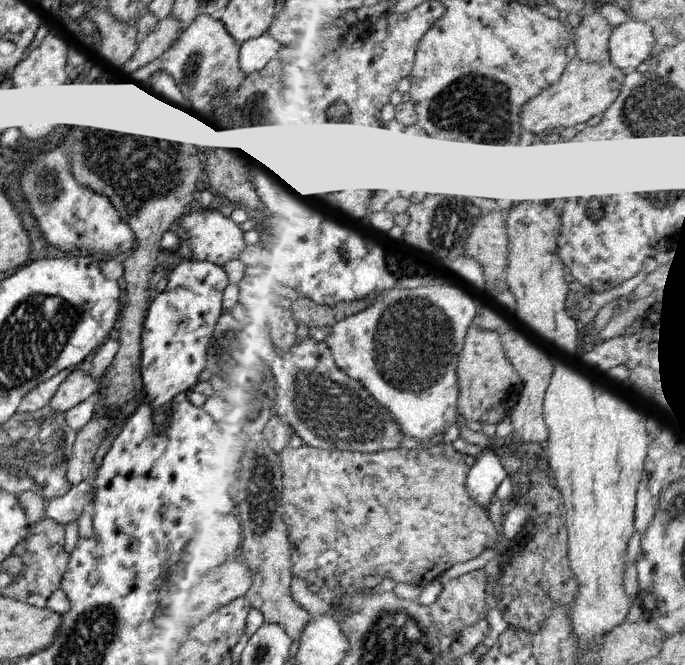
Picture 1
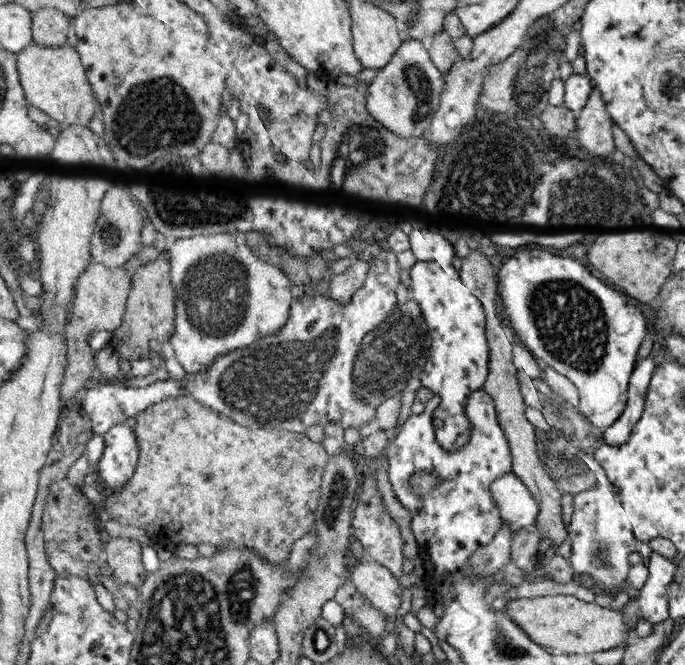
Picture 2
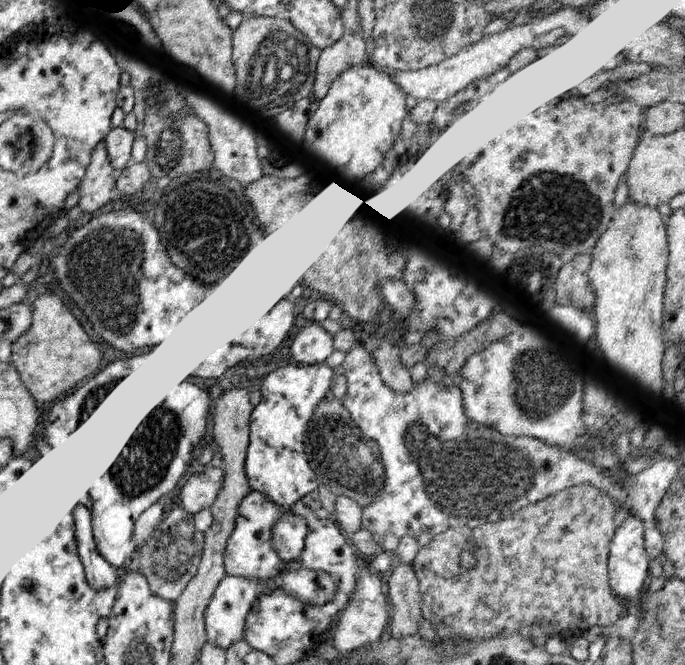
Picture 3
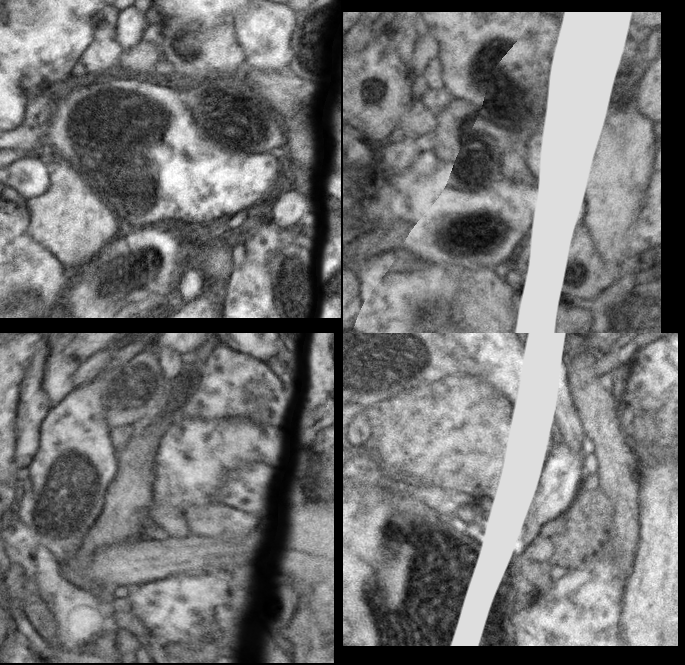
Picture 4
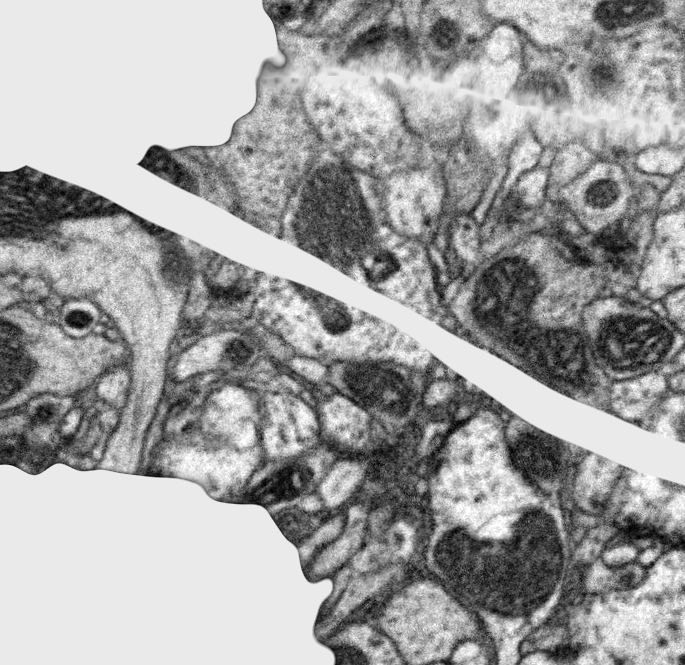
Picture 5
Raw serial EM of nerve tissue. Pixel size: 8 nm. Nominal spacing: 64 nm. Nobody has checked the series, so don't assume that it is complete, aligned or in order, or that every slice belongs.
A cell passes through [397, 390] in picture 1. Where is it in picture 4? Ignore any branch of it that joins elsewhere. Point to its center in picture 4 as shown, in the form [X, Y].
[399, 310]

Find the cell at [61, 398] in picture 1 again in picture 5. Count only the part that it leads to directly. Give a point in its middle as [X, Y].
[343, 480]

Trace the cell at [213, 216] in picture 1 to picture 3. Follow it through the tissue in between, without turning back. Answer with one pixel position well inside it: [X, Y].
[309, 346]

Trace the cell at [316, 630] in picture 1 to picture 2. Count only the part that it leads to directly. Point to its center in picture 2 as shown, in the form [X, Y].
[266, 647]

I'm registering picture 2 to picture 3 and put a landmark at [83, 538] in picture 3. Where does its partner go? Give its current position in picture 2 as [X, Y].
[635, 403]

